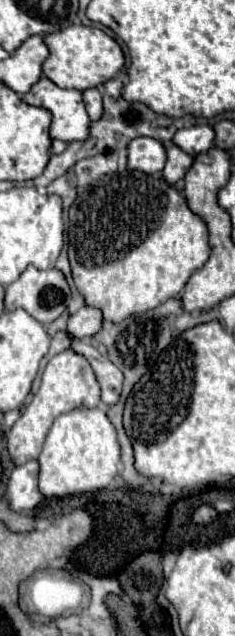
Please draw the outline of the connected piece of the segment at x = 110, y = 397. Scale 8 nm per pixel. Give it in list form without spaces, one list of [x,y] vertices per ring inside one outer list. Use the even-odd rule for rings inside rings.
[[[72,340],[70,348],[90,362],[94,376],[102,390],[102,402],[106,406],[112,406],[118,400],[118,394],[122,390],[122,372],[106,356],[102,356],[94,346],[90,346],[86,342]]]

